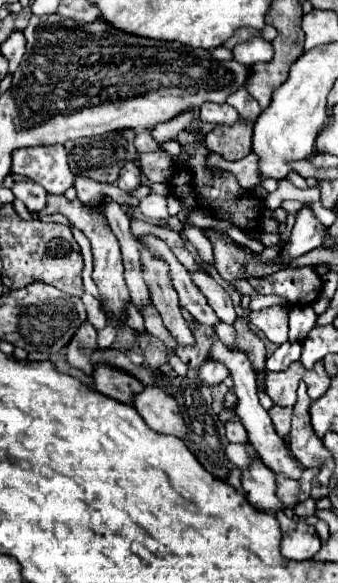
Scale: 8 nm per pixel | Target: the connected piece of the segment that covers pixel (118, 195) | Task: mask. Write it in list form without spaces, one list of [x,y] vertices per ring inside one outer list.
[[[77,177],[75,189],[77,189],[77,197],[85,201],[90,209],[98,209],[103,196],[109,196],[119,204],[126,203],[134,207],[139,205],[139,199],[131,197],[116,185],[97,183],[91,181],[89,177]]]

